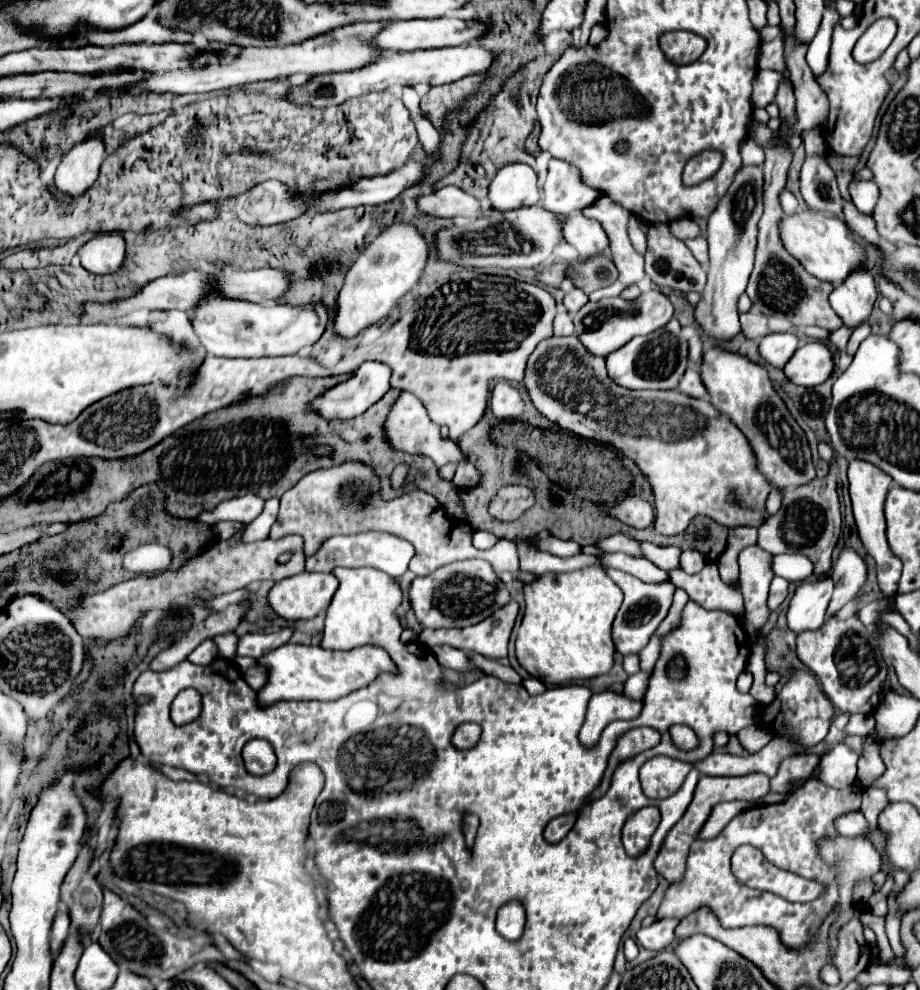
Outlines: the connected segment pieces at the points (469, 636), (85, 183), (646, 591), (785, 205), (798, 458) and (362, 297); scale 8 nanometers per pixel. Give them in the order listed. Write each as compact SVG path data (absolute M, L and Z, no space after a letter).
M516 601L508 603L506 607L502 607L500 611L496 611L494 615L490 615L488 619L484 619L484 623L472 625L472 627L464 627L464 629L424 629L418 639L426 645L426 647L434 647L438 643L444 645L452 645L456 649L462 651L476 651L484 657L492 657L492 659L502 659L508 655L508 641L510 641L510 629L514 627L514 621L518 617L520 605Z
M100 135L76 143L60 161L56 169L56 187L72 197L82 195L100 173L104 159L104 139Z
M606 569L606 575L610 579L614 579L616 585L624 591L624 603L622 603L622 607L616 615L614 627L612 627L612 637L614 637L616 649L622 655L640 653L646 647L652 633L658 629L658 625L668 615L668 609L672 605L672 595L674 595L676 587L670 581L668 583L644 583L638 577L628 575L624 571L618 571L618 569Z
M784 189L784 191L780 193L780 205L782 205L782 209L784 209L786 215L798 211L798 201L796 201L796 197L794 197L788 189Z
M710 347L704 351L704 371L700 371L700 375L710 403L720 413L728 415L736 427L740 427L740 431L744 431L752 443L752 449L756 451L760 471L768 475L768 481L774 487L800 487L800 483L808 483L816 477L806 435L772 387L766 367L750 361L744 355Z
M392 225L384 229L346 273L344 285L338 293L334 333L344 339L352 339L370 325L378 323L382 317L386 317L398 303L398 299L404 297L416 285L428 255L430 247L420 237L414 225Z

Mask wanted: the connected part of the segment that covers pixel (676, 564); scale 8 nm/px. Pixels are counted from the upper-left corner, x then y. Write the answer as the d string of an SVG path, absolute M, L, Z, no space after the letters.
M640 543L640 547L644 551L644 557L650 559L652 563L660 565L662 569L666 569L666 571L680 569L682 549L678 549L678 547L656 547L650 543Z

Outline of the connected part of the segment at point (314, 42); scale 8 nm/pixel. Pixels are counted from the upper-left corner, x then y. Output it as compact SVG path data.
M356 21L342 27L336 27L324 35L310 37L302 43L284 45L284 47L260 47L248 49L244 59L236 59L236 63L218 63L204 69L176 69L168 73L156 73L156 79L148 79L148 83L140 83L134 87L134 93L154 91L154 93L210 93L218 89L230 89L234 85L248 85L256 81L270 81L278 77L288 77L294 73L332 73L332 71L354 71L372 63L374 57L380 57L384 49L376 47L374 37L388 25L390 21Z

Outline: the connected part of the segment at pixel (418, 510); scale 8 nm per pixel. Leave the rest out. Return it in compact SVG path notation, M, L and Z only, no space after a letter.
M346 461L328 469L316 469L304 475L280 497L280 513L272 525L270 539L280 539L286 535L300 535L304 539L306 555L314 555L320 543L334 535L354 535L362 531L386 531L398 537L408 539L416 547L412 561L414 575L428 575L444 563L460 559L488 559L494 571L518 571L518 553L516 543L500 539L492 549L480 551L472 545L474 531L462 531L460 523L450 517L430 517L434 511L440 511L442 505L436 497L418 487L408 490L405 495L384 501L380 495L380 483L374 469L362 461Z

